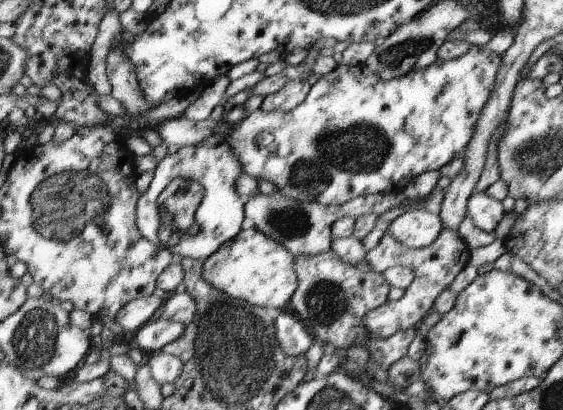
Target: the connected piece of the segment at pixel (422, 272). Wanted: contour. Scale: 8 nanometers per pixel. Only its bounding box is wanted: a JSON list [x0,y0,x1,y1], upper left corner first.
[362,227,469,339]

